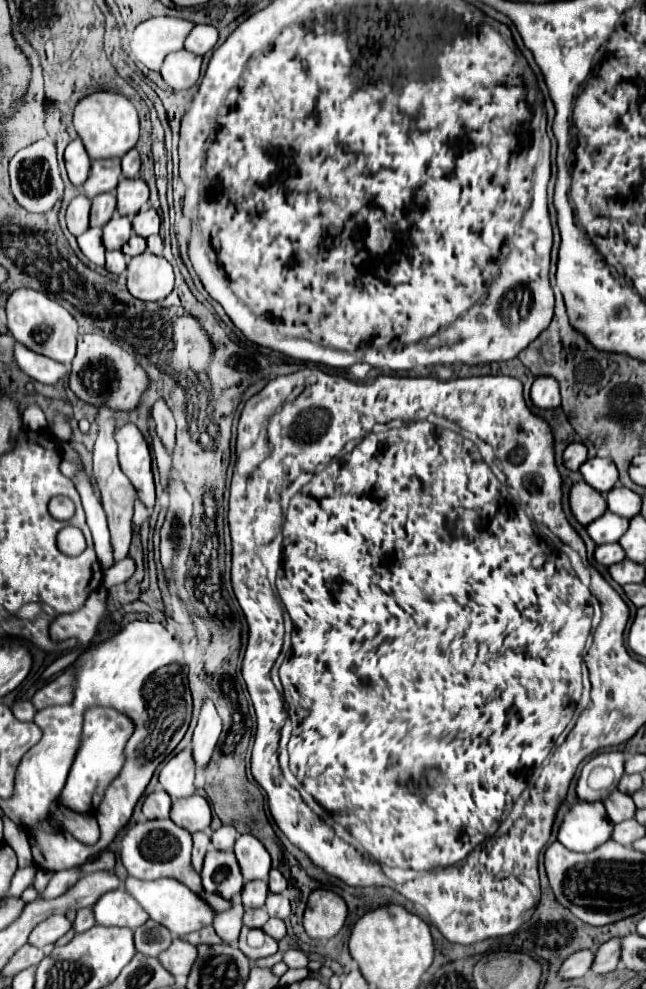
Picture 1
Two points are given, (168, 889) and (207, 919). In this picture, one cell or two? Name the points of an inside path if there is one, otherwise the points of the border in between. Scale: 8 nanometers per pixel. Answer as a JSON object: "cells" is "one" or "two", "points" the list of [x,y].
{"cells":"one","points":[[186,909]]}

